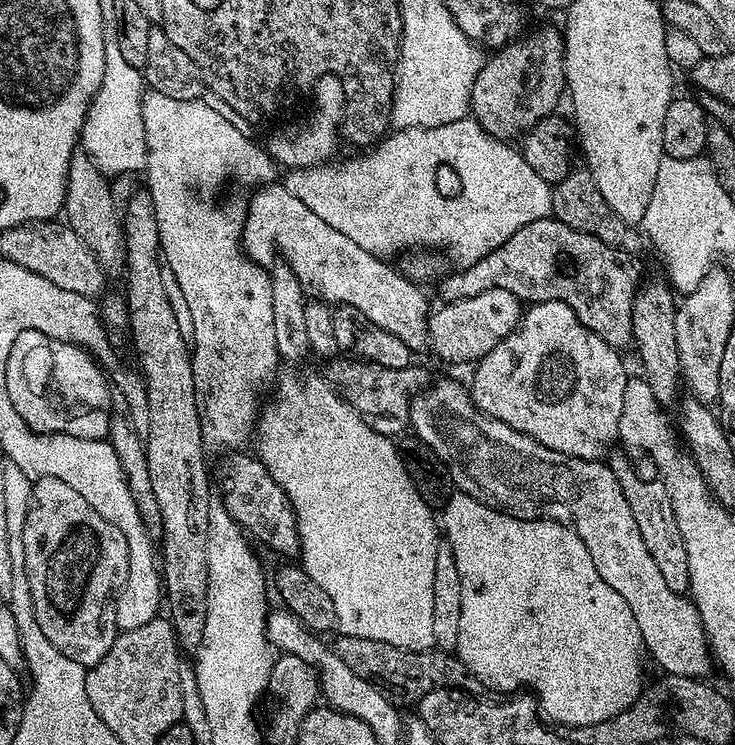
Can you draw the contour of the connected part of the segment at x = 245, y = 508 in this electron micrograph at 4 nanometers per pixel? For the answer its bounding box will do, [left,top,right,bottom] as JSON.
[220,450,300,558]

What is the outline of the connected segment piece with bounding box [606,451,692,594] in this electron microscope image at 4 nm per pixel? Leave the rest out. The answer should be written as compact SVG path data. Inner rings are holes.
M614 452L607 457L606 463L611 468L612 473L618 478L618 486L622 486L622 494L626 494L626 502L630 505L630 511L634 514L634 522L638 522L638 530L642 534L642 542L646 542L646 551L650 553L650 558L654 558L662 578L666 581L666 586L670 586L670 590L675 592L687 593L692 579L688 569L686 542L684 541L682 530L678 530L678 522L674 518L672 500L668 497L668 487L659 478L643 480L632 469L631 462L622 453Z

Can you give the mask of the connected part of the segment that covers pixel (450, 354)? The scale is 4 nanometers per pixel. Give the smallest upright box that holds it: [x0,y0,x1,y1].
[428,290,524,364]

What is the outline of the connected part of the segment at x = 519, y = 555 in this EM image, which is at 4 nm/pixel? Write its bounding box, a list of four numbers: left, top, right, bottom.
[442,490,642,729]

